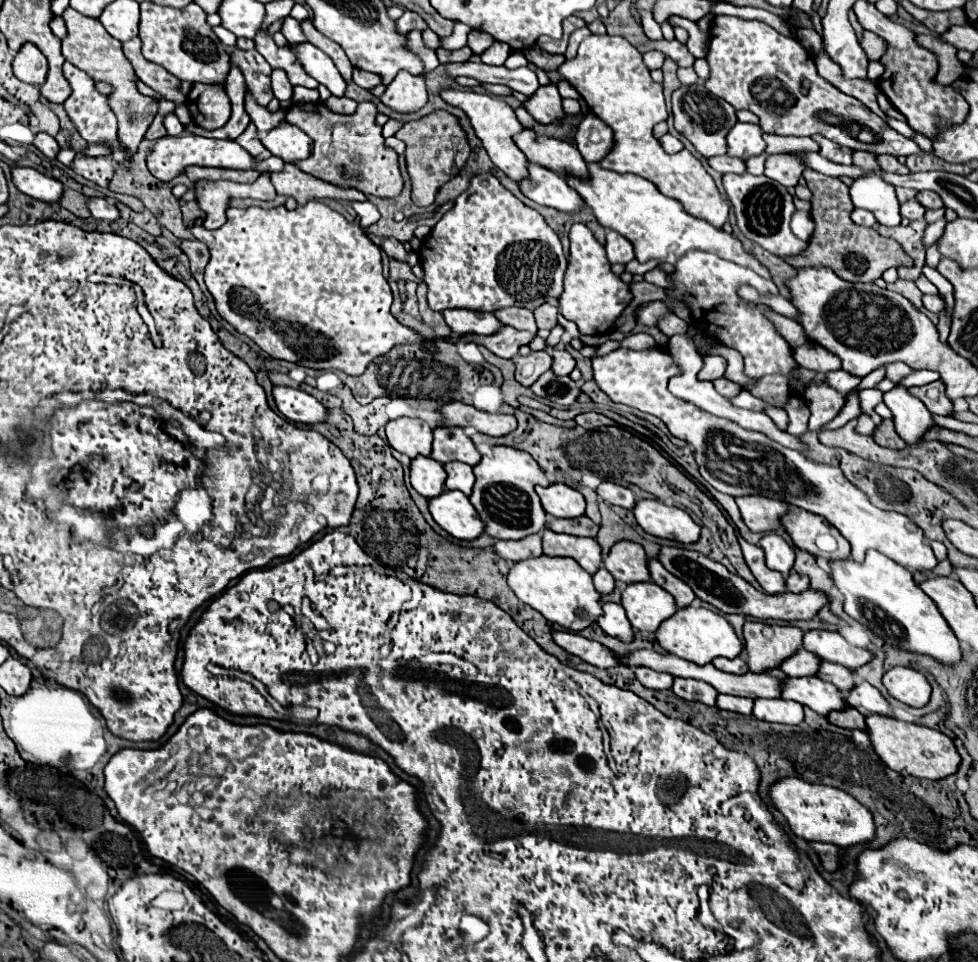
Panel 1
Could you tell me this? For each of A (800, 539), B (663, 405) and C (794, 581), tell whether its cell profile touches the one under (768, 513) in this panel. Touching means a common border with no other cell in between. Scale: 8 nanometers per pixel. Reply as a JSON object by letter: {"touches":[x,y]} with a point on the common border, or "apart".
{"A":{"touches":[782,515]},"B":{"touches":[765,497]},"C":"apart"}

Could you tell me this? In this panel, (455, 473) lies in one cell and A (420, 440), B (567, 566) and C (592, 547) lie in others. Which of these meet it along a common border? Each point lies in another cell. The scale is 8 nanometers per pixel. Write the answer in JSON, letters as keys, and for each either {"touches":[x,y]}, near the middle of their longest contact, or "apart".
{"A":"apart","B":"apart","C":"apart"}

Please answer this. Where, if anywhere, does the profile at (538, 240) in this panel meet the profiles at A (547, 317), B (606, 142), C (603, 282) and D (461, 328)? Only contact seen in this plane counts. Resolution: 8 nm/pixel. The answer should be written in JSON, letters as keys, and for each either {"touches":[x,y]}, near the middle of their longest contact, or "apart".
{"A":{"touches":[544,303]},"B":"apart","C":{"touches":[562,280]},"D":{"touches":[468,310]}}

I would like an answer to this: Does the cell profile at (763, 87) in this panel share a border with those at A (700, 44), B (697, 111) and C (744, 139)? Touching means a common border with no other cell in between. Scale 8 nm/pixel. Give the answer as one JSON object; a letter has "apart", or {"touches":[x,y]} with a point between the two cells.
{"A":{"touches":[708,44]},"B":{"touches":[719,97]},"C":{"touches":[760,128]}}

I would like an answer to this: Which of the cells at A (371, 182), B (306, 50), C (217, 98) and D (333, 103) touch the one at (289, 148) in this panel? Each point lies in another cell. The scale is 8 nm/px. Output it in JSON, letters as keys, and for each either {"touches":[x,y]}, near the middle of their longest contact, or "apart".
{"A":{"touches":[307,135]},"B":"apart","C":"apart","D":"apart"}

